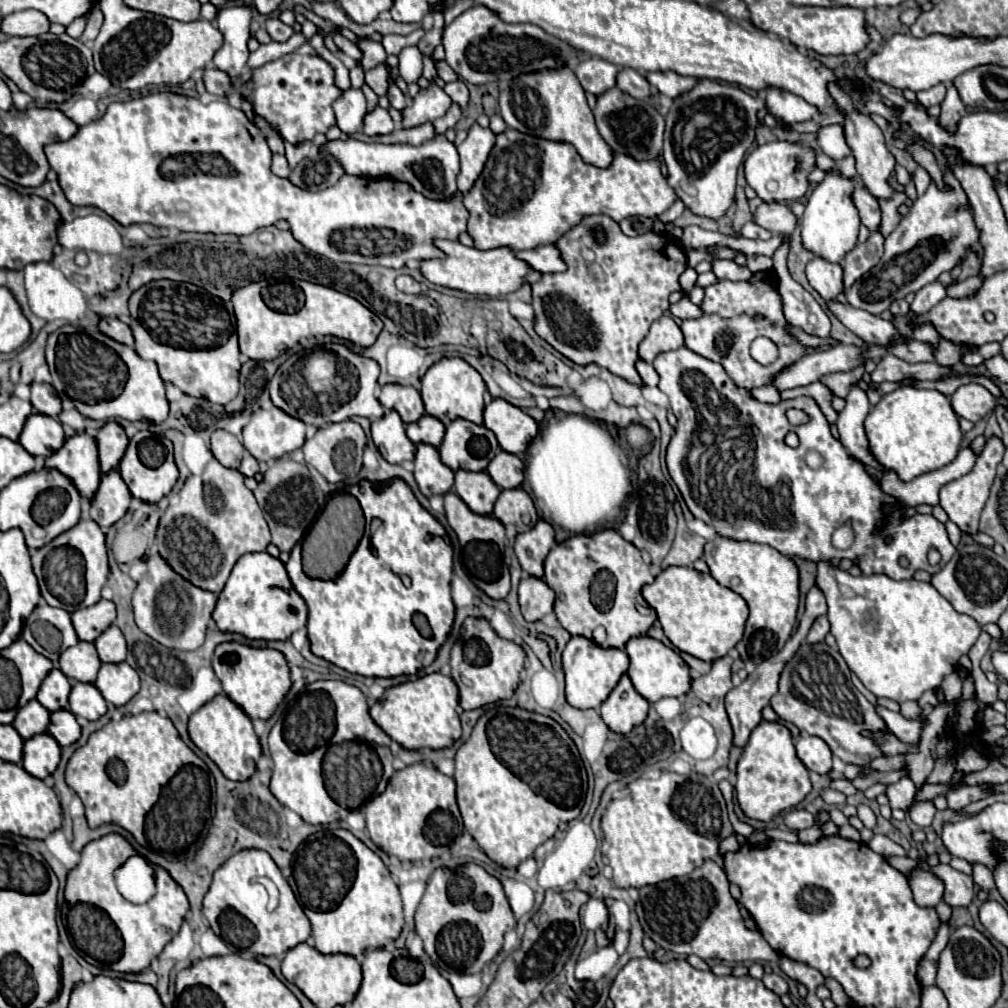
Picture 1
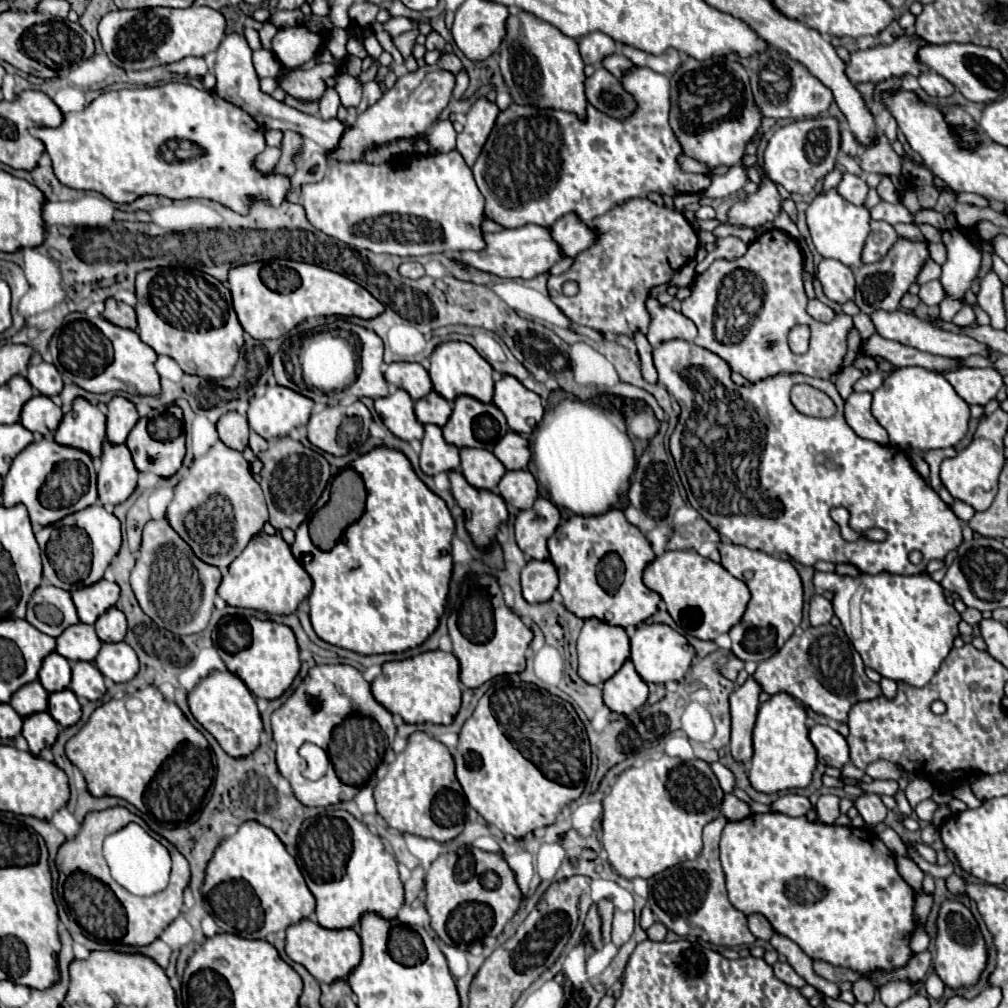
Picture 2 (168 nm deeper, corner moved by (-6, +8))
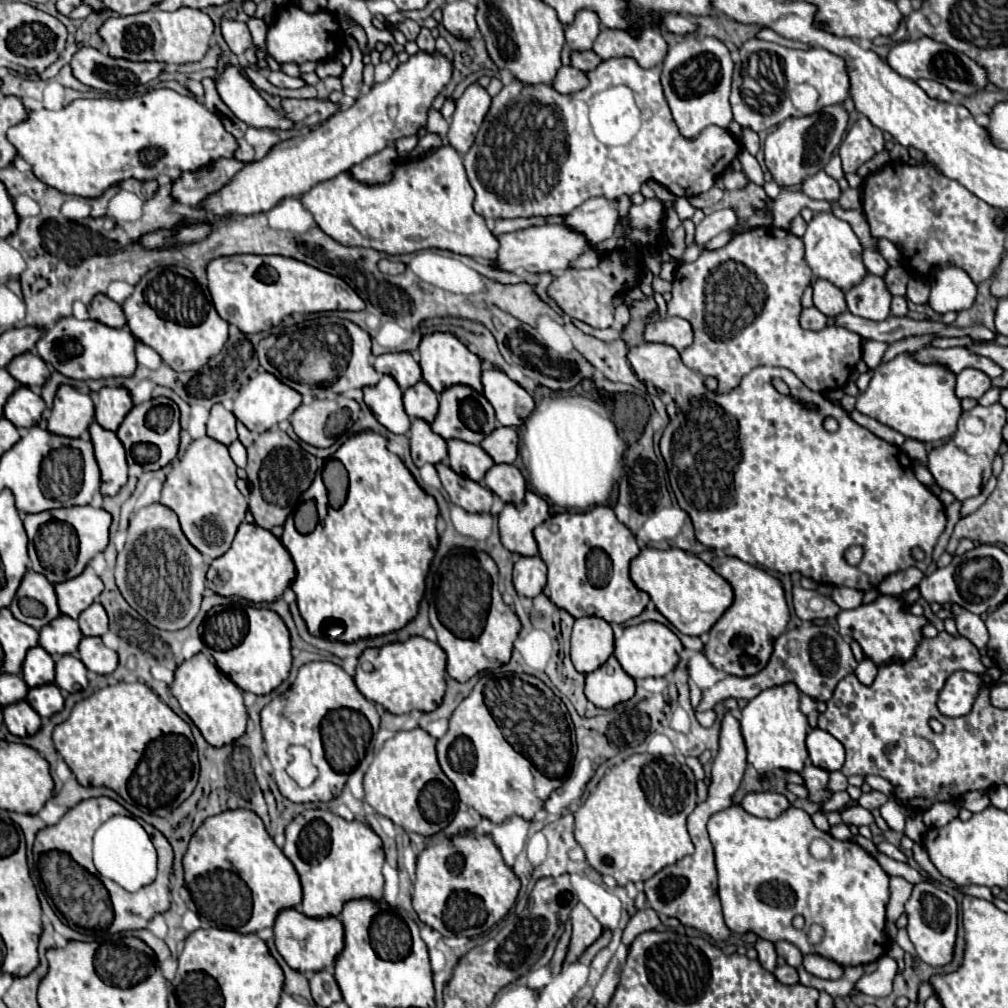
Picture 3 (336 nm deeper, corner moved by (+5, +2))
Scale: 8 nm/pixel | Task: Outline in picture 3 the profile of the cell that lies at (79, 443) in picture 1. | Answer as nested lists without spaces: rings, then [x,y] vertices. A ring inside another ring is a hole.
[[[61,384],[55,394],[49,430],[53,430],[53,434],[77,438],[87,432],[89,424],[93,422],[93,414],[95,408],[89,394],[83,394],[69,384]]]

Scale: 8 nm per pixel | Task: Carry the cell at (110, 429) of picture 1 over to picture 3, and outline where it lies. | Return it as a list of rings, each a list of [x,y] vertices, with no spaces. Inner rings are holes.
[[[103,386],[99,390],[99,402],[95,406],[95,420],[107,430],[117,430],[125,414],[133,408],[133,398],[127,388]]]

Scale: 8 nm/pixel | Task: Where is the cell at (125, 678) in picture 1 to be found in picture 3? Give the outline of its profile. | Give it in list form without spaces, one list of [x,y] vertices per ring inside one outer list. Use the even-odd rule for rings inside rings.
[[[83,636],[81,642],[79,642],[77,656],[95,674],[111,674],[117,668],[117,664],[119,664],[117,652],[113,652],[111,648],[107,648],[101,642],[99,636],[97,638]]]

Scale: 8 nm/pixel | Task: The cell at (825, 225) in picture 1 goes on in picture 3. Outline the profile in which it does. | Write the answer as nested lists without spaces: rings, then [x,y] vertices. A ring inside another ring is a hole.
[[[831,212],[815,214],[815,218],[807,224],[807,232],[803,234],[803,244],[805,244],[805,260],[807,260],[809,268],[813,270],[815,278],[829,280],[843,292],[857,286],[865,278],[867,270],[865,270],[863,258],[861,258],[863,246],[861,246],[859,238],[855,236],[855,232],[851,230],[851,226],[847,222],[835,218]]]

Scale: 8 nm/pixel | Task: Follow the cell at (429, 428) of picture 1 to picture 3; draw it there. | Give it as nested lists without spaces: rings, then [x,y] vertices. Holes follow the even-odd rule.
[[[419,380],[417,384],[403,390],[403,404],[409,418],[423,418],[425,422],[433,422],[437,416],[439,398],[425,380]]]

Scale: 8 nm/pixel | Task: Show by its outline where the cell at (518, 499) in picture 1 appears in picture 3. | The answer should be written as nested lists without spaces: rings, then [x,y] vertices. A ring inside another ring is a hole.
[[[495,464],[487,470],[483,484],[491,488],[503,502],[521,502],[527,492],[527,484],[523,474],[515,464]]]

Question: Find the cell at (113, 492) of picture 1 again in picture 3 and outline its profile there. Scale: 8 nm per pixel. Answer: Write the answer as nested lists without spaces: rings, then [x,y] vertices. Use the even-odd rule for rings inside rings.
[[[97,422],[89,426],[95,446],[95,458],[101,470],[101,492],[113,496],[127,482],[125,448],[113,430],[105,430]]]

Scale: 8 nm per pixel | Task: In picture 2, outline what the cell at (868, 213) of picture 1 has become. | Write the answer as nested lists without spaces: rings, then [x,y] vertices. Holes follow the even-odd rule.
[[[844,172],[844,178],[838,184],[840,196],[844,196],[848,202],[852,202],[856,206],[864,206],[866,196],[868,196],[868,190],[870,190],[868,184],[860,176],[854,176],[850,172]]]

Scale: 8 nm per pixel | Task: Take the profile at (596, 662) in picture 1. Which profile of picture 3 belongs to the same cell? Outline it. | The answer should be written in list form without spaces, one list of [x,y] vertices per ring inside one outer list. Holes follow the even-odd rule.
[[[597,616],[577,618],[571,634],[571,660],[573,666],[587,674],[597,670],[613,654],[611,624]]]

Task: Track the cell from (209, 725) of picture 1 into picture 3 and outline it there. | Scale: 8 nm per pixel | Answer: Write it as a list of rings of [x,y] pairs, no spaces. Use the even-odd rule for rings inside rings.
[[[199,652],[193,658],[179,664],[169,688],[173,696],[179,700],[181,710],[193,720],[193,724],[201,730],[203,738],[211,746],[225,746],[225,742],[233,742],[241,734],[245,734],[247,710],[243,704],[243,692],[215,666],[211,656]]]

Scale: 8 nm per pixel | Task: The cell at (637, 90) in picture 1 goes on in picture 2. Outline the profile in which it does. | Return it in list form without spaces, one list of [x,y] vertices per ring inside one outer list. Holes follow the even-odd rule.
[[[612,54],[612,56],[608,56],[608,60],[604,60],[602,66],[604,66],[608,72],[612,72],[616,78],[624,76],[626,72],[630,72],[630,70],[634,68],[634,64],[632,64],[624,54]]]

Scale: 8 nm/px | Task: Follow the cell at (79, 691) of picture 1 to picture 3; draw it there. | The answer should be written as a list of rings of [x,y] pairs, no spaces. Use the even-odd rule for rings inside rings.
[[[65,654],[55,664],[55,684],[65,692],[79,692],[87,688],[87,668],[71,654]]]

